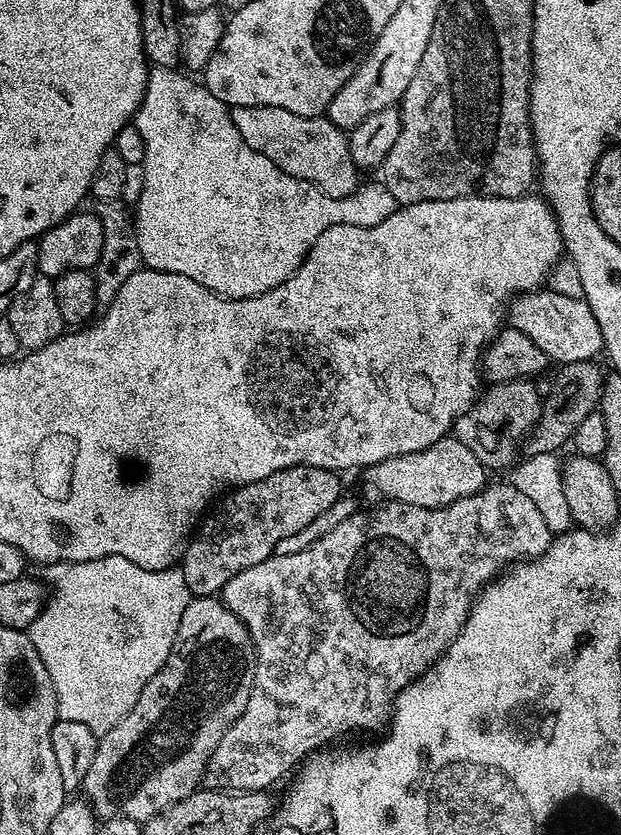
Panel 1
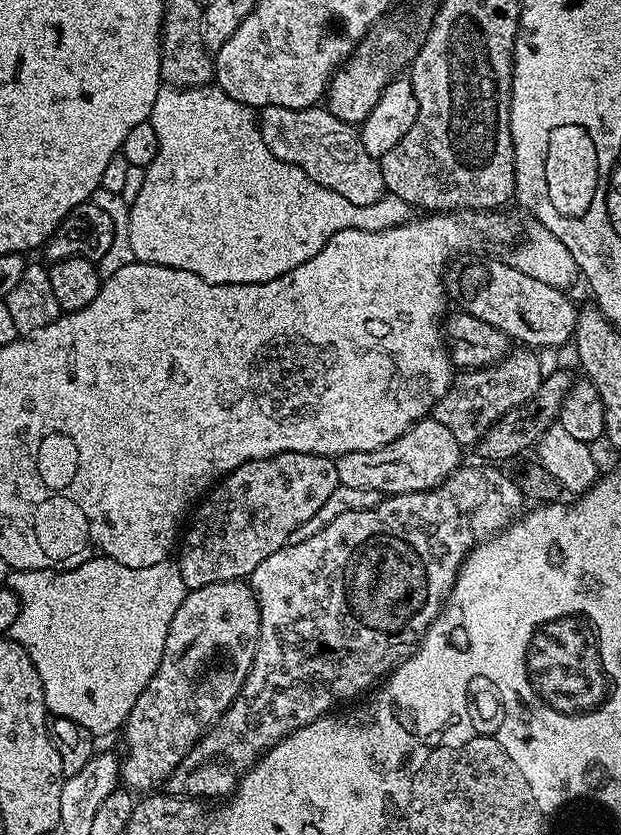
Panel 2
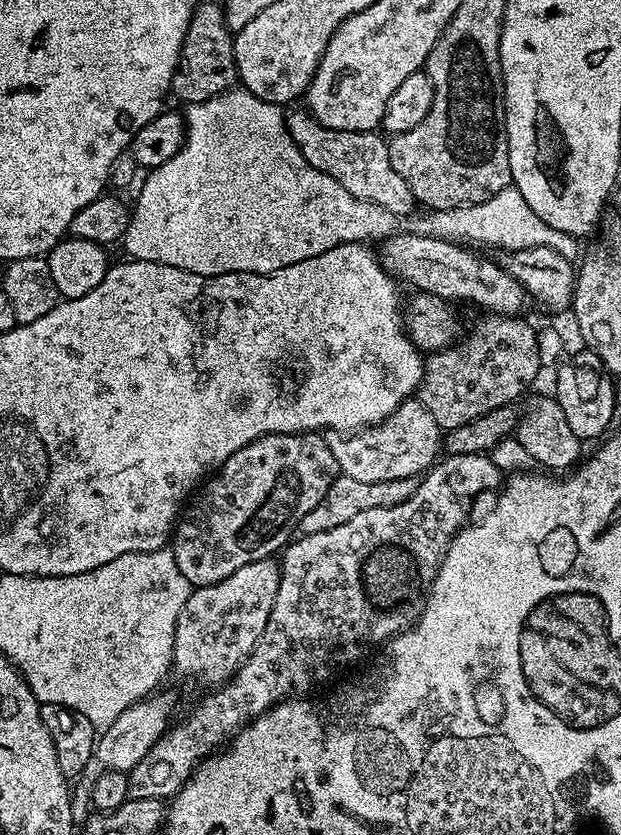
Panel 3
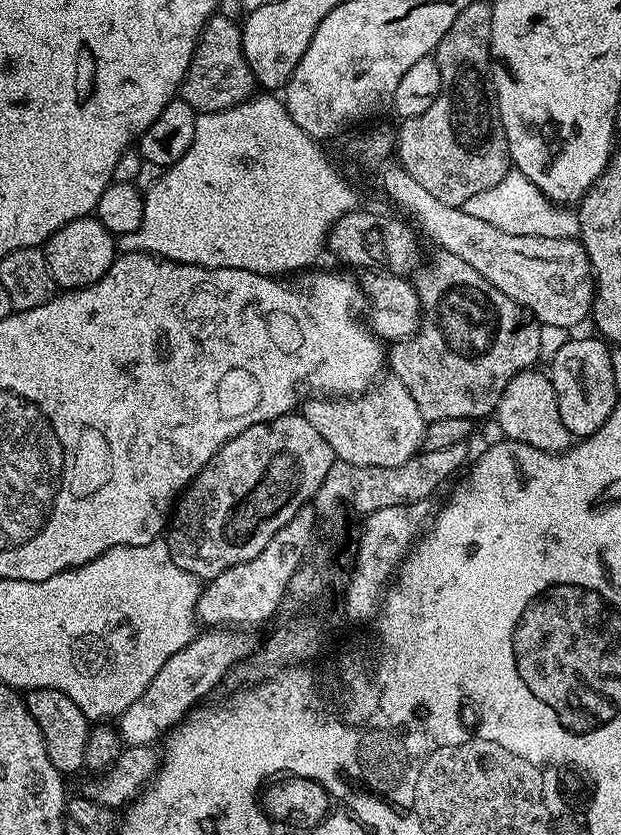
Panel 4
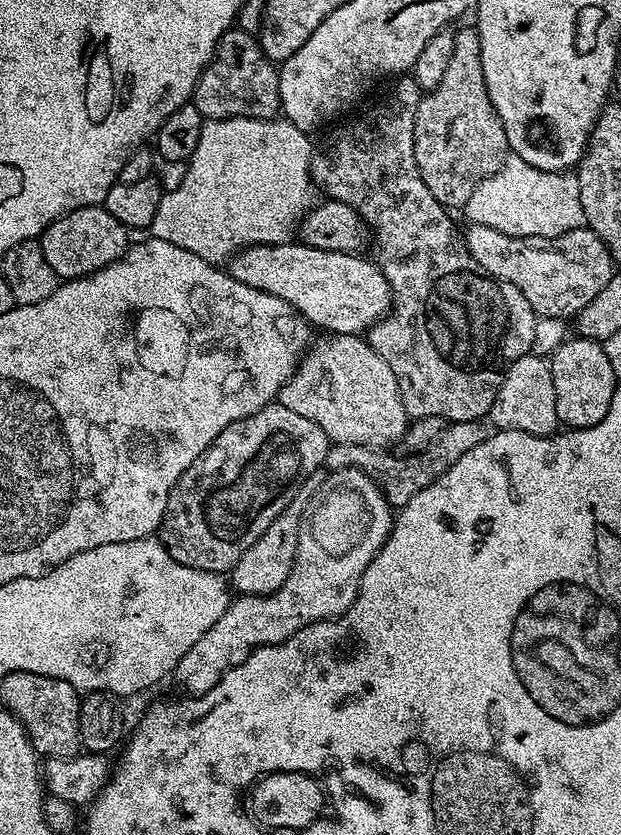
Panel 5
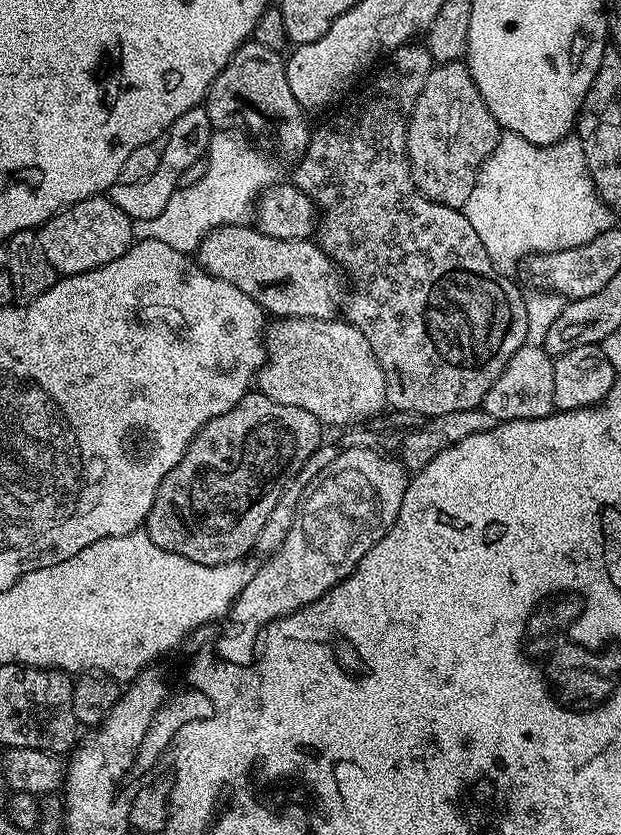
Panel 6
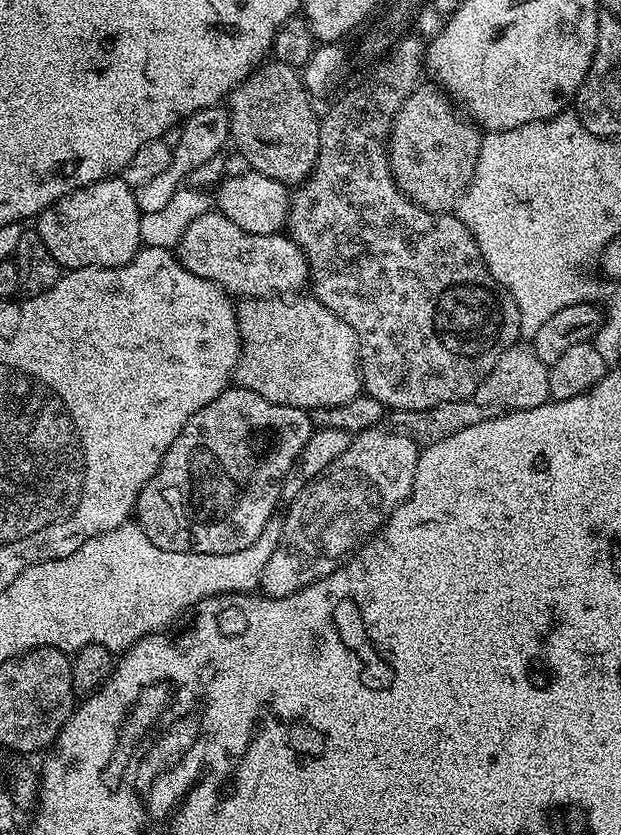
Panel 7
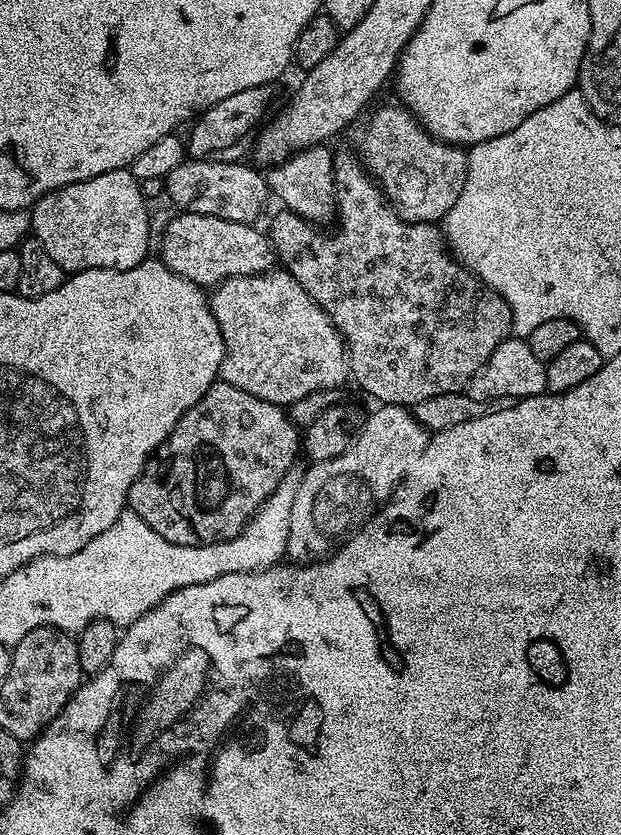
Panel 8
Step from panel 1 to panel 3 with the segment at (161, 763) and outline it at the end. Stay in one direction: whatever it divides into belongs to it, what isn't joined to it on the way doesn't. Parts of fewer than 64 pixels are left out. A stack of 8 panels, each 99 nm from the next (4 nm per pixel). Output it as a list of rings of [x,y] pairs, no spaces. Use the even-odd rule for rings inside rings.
[[[269,558],[234,570],[234,574],[222,578],[222,582],[192,590],[174,630],[172,668],[184,676],[212,684],[208,686],[219,685],[231,678],[246,662],[258,638],[262,638],[262,630],[266,630],[279,581],[280,565]]]

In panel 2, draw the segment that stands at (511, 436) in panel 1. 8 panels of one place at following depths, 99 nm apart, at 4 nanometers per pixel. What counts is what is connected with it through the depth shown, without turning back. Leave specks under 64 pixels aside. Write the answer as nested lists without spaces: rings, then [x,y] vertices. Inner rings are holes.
[[[512,350],[489,368],[461,371],[453,379],[448,393],[437,402],[434,419],[442,422],[442,426],[454,434],[460,445],[475,445],[486,434],[486,430],[490,430],[494,421],[534,398],[546,375],[545,369],[540,369],[540,360],[536,356],[539,355],[532,350]]]

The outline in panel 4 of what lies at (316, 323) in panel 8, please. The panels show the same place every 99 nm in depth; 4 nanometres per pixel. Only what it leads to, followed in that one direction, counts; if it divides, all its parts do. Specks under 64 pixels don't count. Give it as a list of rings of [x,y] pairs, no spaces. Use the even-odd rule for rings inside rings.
[[[381,379],[358,396],[312,398],[303,405],[306,422],[330,442],[336,460],[344,460],[359,468],[389,468],[402,466],[402,462],[421,451],[426,427],[422,410],[418,410],[414,398],[410,398],[410,390],[406,390],[400,380],[387,379]]]

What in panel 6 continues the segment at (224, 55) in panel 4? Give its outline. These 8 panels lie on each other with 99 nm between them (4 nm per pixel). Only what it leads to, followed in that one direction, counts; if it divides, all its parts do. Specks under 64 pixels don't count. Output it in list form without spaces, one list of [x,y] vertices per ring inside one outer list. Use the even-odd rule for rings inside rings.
[[[254,38],[244,43],[232,55],[230,62],[218,74],[218,78],[214,78],[206,97],[206,107],[208,120],[213,129],[233,134],[247,134],[249,137],[257,136],[258,139],[281,148],[286,155],[293,158],[303,156],[308,148],[310,124],[308,128],[308,120],[304,117],[307,116],[306,110],[290,90],[290,81],[286,78],[285,57],[281,53],[270,50],[270,46],[262,46]]]

